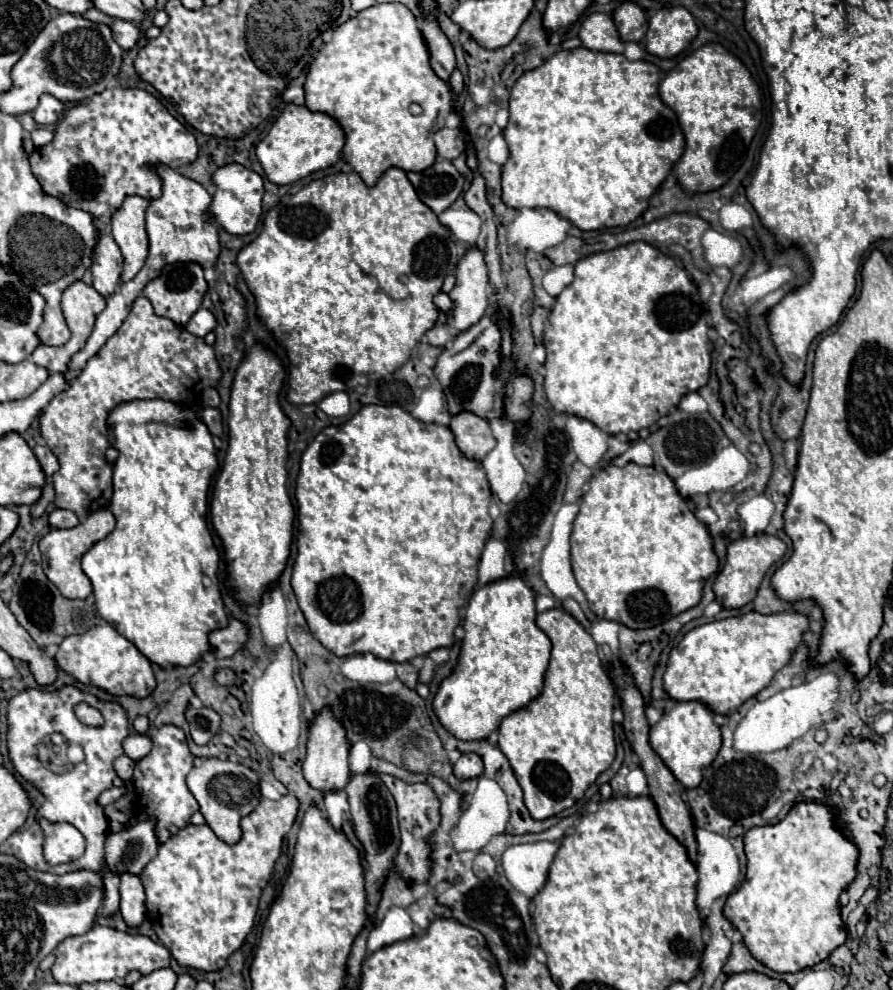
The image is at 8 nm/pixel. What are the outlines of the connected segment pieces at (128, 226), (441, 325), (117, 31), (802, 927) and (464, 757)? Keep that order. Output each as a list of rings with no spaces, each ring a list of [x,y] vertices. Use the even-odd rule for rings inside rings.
[[[127,196],[111,220],[111,236],[123,254],[123,274],[121,280],[131,280],[149,254],[149,236],[145,230],[145,210],[149,206],[147,198]]]
[[[441,312],[439,320],[437,320],[437,324],[435,324],[435,328],[431,328],[431,330],[425,334],[425,336],[427,336],[427,342],[429,342],[431,346],[443,348],[443,346],[453,338],[447,326],[449,326],[449,324],[447,324],[447,316]]]
[[[115,20],[113,26],[113,38],[115,42],[123,48],[123,50],[131,50],[137,46],[139,38],[141,38],[141,30],[133,24],[133,22],[127,22],[127,20]]]
[[[797,802],[789,814],[769,826],[753,826],[745,832],[747,874],[743,884],[727,896],[723,914],[743,934],[751,954],[775,972],[799,972],[825,960],[835,948],[845,944],[847,926],[841,920],[839,896],[855,880],[859,850],[837,826],[837,812],[829,804]]]
[[[473,752],[461,754],[461,758],[453,764],[453,770],[455,770],[455,776],[459,778],[477,778],[483,774],[483,762]]]

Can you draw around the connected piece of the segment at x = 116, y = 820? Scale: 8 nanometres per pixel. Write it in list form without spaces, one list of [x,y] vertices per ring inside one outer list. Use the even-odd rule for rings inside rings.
[[[165,724],[151,734],[151,742],[153,742],[151,752],[137,762],[133,778],[125,782],[127,788],[125,796],[105,806],[105,816],[109,820],[111,832],[121,832],[133,826],[133,816],[137,814],[145,814],[147,818],[157,818],[157,842],[163,844],[189,824],[191,814],[199,810],[199,804],[185,784],[185,778],[193,768],[193,754],[189,752],[185,732],[179,726]],[[131,794],[135,794],[135,802],[127,806]]]

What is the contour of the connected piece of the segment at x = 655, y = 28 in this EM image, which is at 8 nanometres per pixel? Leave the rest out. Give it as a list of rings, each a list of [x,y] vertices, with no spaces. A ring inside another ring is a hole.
[[[663,6],[649,18],[645,50],[659,58],[681,54],[697,36],[697,22],[683,6]]]

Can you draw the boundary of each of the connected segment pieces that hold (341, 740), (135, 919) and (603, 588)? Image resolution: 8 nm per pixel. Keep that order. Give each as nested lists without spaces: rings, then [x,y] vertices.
[[[329,706],[321,708],[311,722],[307,758],[303,762],[303,774],[305,774],[305,780],[321,792],[341,790],[341,788],[345,788],[345,784],[349,780],[349,742],[347,742],[345,726],[341,726],[341,720],[335,718],[335,714],[333,714],[333,710],[329,710]]]
[[[133,874],[121,876],[121,916],[129,928],[139,928],[145,922],[145,892],[141,880]]]
[[[633,462],[623,468],[609,464],[597,474],[599,476],[591,478],[589,490],[581,498],[581,510],[573,522],[571,532],[573,574],[579,588],[585,592],[591,610],[599,618],[615,620],[639,630],[659,626],[673,616],[697,606],[701,600],[703,584],[711,574],[717,572],[719,560],[713,552],[713,540],[707,526],[695,516],[687,500],[681,498],[675,482],[653,466],[637,466]]]

